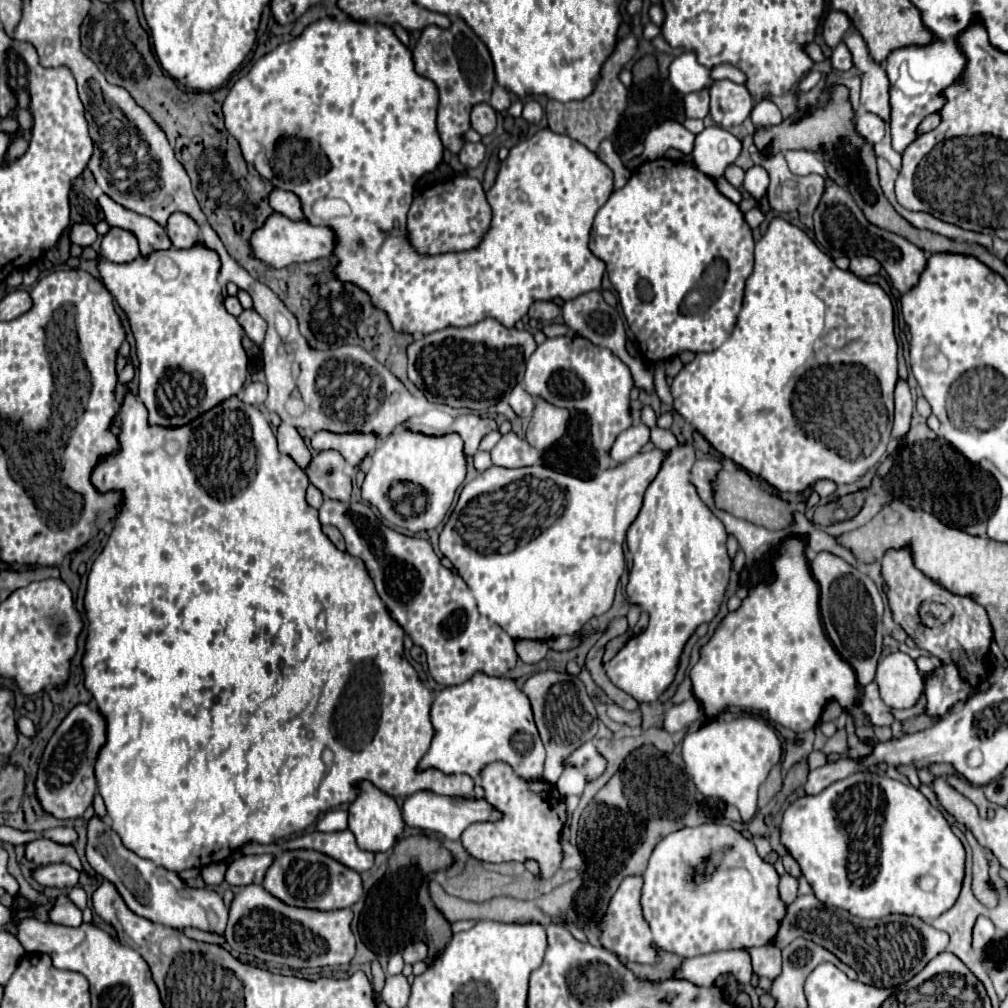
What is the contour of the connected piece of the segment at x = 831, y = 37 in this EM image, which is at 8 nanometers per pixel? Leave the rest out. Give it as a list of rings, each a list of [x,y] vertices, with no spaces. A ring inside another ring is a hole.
[[[830,10],[824,18],[824,30],[822,30],[822,36],[824,36],[824,42],[830,46],[830,48],[836,48],[844,34],[848,32],[850,28],[850,20],[844,12],[836,12],[836,10]]]

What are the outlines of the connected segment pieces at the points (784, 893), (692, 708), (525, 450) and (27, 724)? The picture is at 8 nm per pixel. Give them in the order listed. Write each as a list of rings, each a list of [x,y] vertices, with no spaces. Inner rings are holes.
[[[784,874],[780,878],[780,886],[778,886],[778,892],[780,892],[780,900],[784,900],[784,904],[792,904],[792,900],[796,900],[796,890],[798,890],[798,880]]]
[[[692,698],[692,700],[686,700],[682,704],[676,704],[676,706],[670,706],[666,712],[664,712],[664,720],[662,720],[662,728],[666,732],[678,732],[686,726],[690,726],[692,722],[704,718],[702,710],[700,710],[700,704]]]
[[[508,432],[492,448],[492,462],[496,466],[506,466],[506,468],[532,466],[540,462],[540,452],[532,448],[526,440],[518,438],[514,432]]]
[[[18,715],[16,718],[16,725],[21,734],[28,738],[33,738],[36,735],[36,728],[34,723],[23,715]]]

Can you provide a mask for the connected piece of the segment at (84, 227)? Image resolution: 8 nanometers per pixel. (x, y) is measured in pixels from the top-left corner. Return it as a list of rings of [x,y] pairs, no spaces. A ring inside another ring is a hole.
[[[80,222],[80,224],[72,224],[70,228],[70,242],[78,244],[78,246],[88,246],[96,240],[96,230],[92,224]]]

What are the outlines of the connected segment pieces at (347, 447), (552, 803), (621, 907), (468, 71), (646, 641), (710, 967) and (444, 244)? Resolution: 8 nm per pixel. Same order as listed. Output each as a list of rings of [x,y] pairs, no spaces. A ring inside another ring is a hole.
[[[320,432],[310,440],[314,450],[338,450],[344,460],[354,468],[360,464],[374,448],[378,446],[378,438],[374,434],[330,434]]]
[[[128,388],[124,402],[114,416],[114,426],[118,428],[118,450],[96,462],[90,480],[102,494],[114,490],[122,492],[122,504],[114,520],[114,530],[104,550],[92,564],[90,584],[86,584],[84,608],[88,616],[88,636],[84,644],[82,670],[84,684],[90,692],[94,688],[98,710],[108,722],[108,740],[96,762],[96,780],[98,792],[108,806],[112,830],[122,838],[122,844],[140,858],[148,858],[172,872],[182,872],[186,868],[208,866],[210,862],[222,862],[246,842],[272,844],[274,840],[312,826],[320,812],[350,804],[354,796],[354,782],[358,780],[370,780],[392,798],[404,798],[418,790],[430,790],[440,796],[478,800],[474,788],[480,784],[484,788],[482,798],[488,800],[492,808],[500,808],[502,818],[496,822],[470,824],[464,830],[464,836],[460,836],[466,852],[476,860],[492,864],[524,864],[526,860],[536,860],[540,866],[536,880],[552,878],[562,864],[564,850],[560,834],[566,822],[566,802],[558,794],[552,796],[552,784],[544,780],[520,780],[520,776],[516,776],[516,772],[512,772],[512,768],[504,762],[484,766],[476,778],[468,774],[444,774],[440,770],[418,770],[418,762],[430,748],[432,692],[424,688],[416,670],[404,658],[404,630],[390,618],[384,602],[374,590],[364,562],[348,552],[340,552],[322,532],[318,510],[308,506],[304,500],[308,476],[290,456],[284,456],[278,450],[276,436],[264,414],[256,406],[244,404],[238,396],[232,396],[216,408],[210,408],[204,416],[192,420],[192,424],[184,424],[180,428],[160,428],[158,424],[148,424],[148,410]],[[326,748],[334,752],[334,762],[328,768],[322,762],[322,752]]]
[[[626,876],[618,890],[612,894],[608,902],[608,912],[598,920],[598,932],[600,942],[610,952],[618,954],[620,958],[626,958],[628,962],[640,962],[640,964],[660,964],[660,954],[656,946],[652,944],[652,932],[648,928],[648,922],[644,920],[642,908],[640,908],[640,892],[644,886],[642,876]]]
[[[454,18],[452,26],[442,30],[438,26],[428,26],[422,30],[422,36],[412,50],[414,68],[420,76],[432,80],[440,94],[438,104],[438,132],[442,144],[458,154],[464,146],[462,136],[470,128],[470,110],[474,104],[488,102],[492,84],[494,84],[494,66],[484,42],[468,28],[462,20]]]
[[[686,442],[668,452],[668,460],[664,460],[658,476],[644,494],[644,506],[638,518],[628,528],[626,542],[634,566],[626,590],[630,602],[650,612],[650,624],[606,664],[606,672],[618,688],[638,702],[654,702],[668,688],[688,636],[698,624],[710,622],[716,616],[728,586],[728,534],[690,482],[695,451]]]
[[[722,950],[706,956],[684,960],[682,968],[674,972],[674,978],[686,978],[694,984],[714,984],[720,974],[734,974],[740,986],[750,982],[752,960],[746,950]]]
[[[456,176],[416,196],[408,212],[408,234],[412,246],[422,254],[462,252],[476,248],[490,226],[490,206],[482,184],[470,176]]]

